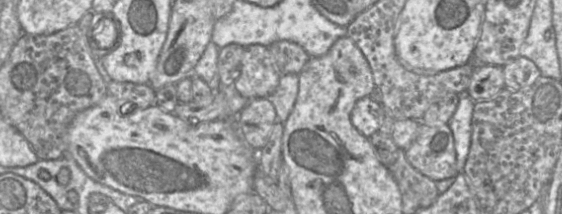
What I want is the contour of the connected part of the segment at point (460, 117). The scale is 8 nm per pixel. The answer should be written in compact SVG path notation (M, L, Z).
M459 93L457 108L448 125L453 133L458 173L462 172L469 154L472 137L474 101L467 93Z

